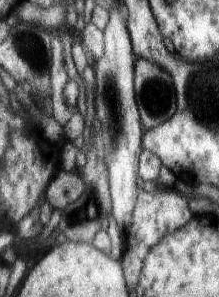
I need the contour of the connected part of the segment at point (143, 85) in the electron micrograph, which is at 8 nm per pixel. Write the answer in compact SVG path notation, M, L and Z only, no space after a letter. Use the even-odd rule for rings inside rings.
M140 56L137 62L137 93L143 121L148 130L171 121L179 113L179 90L175 78L169 70L147 59L147 57Z

